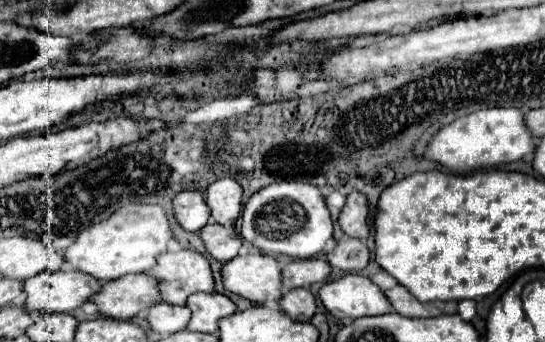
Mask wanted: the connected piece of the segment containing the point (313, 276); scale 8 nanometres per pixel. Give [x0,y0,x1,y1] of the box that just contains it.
[283,258,331,290]

